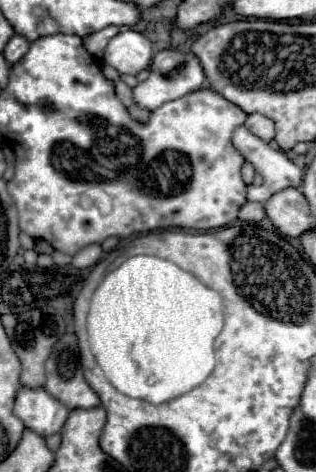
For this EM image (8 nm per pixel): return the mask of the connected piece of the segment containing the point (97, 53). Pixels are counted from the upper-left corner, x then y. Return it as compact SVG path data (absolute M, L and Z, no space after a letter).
M105 27L97 33L91 33L89 37L83 39L85 43L85 49L95 57L95 59L103 59L103 51L105 51L105 45L109 43L111 37L115 37L121 29L119 27Z

